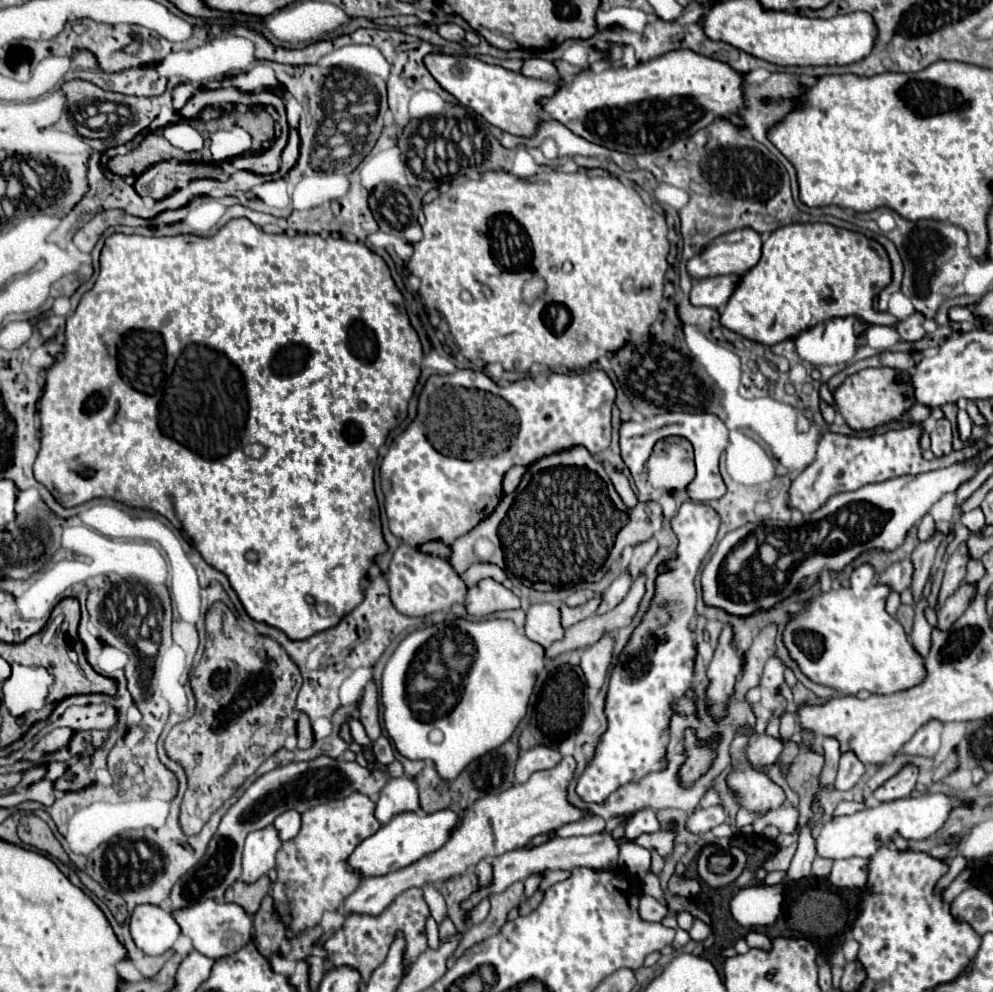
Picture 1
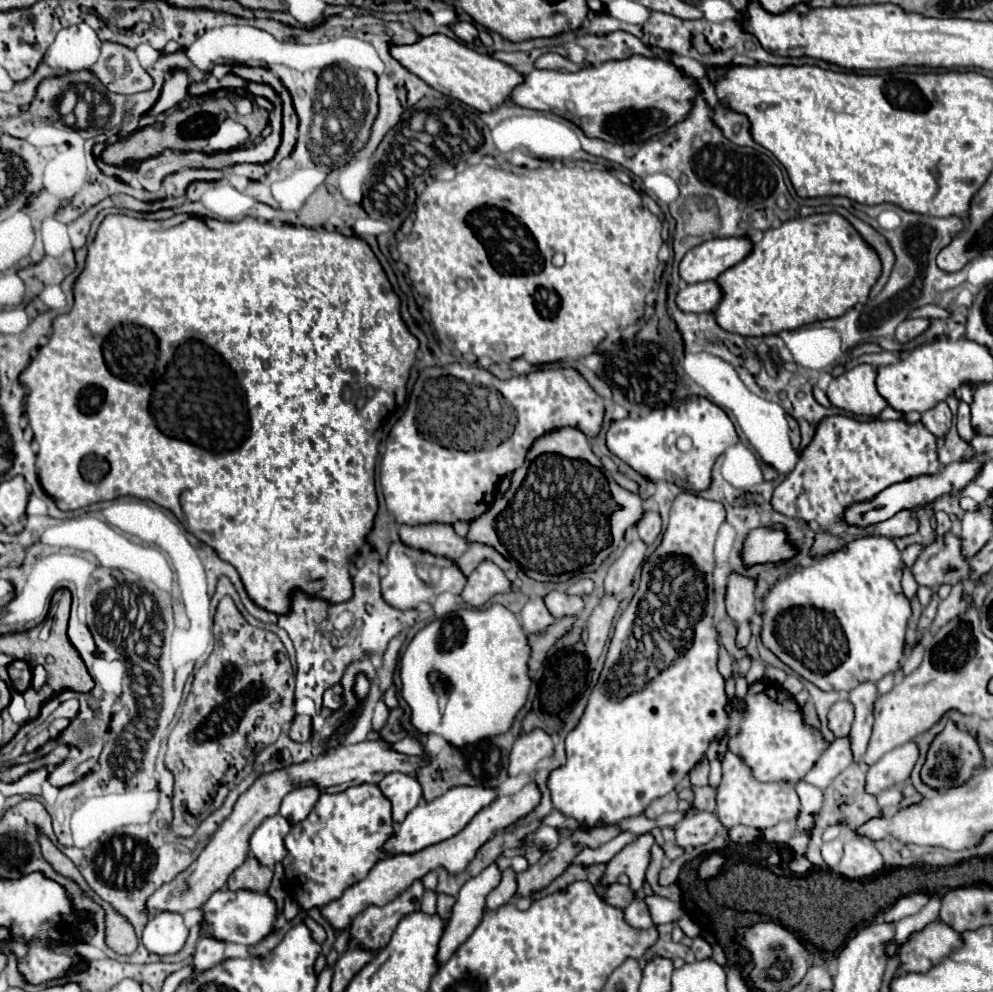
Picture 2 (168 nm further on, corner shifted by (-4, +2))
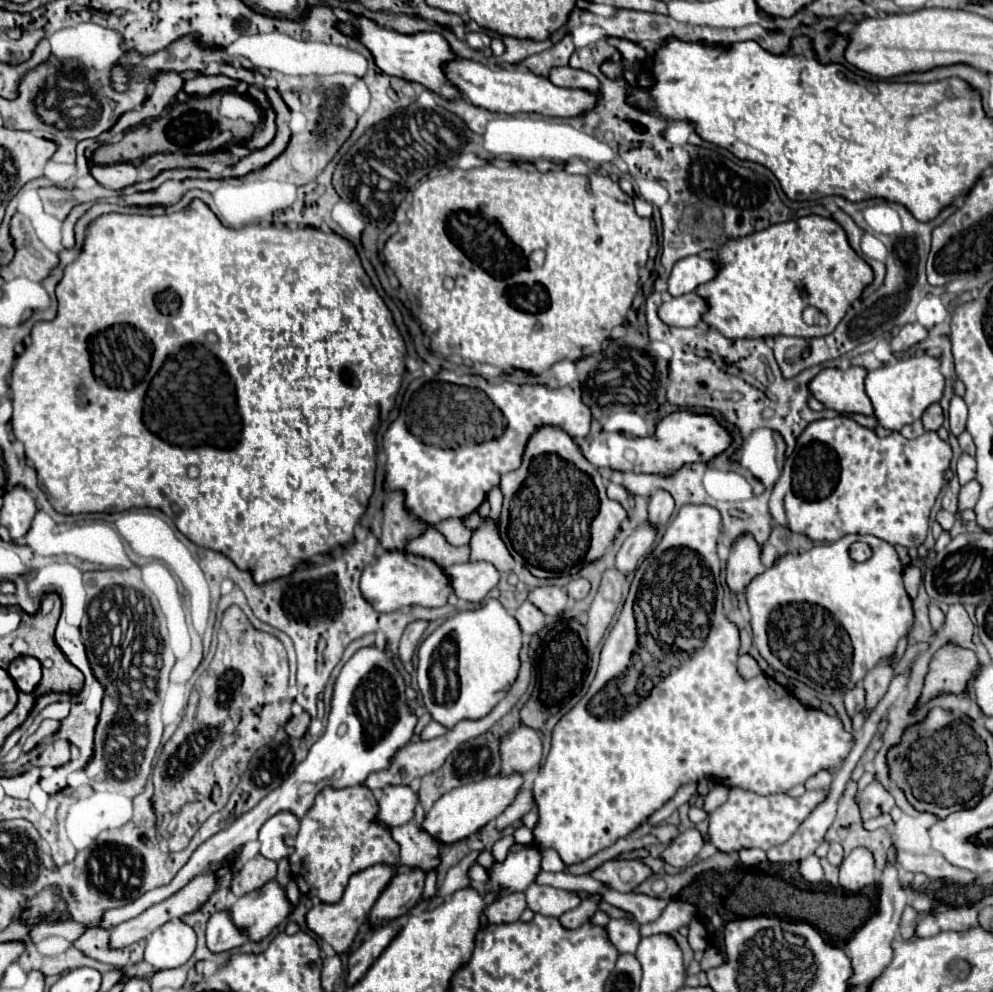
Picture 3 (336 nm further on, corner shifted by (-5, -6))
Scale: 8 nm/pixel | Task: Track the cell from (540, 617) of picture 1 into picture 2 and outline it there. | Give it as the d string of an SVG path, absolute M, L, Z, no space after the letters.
M530 598L520 612L520 620L522 620L522 628L526 630L526 634L542 632L544 628L552 626L552 622L556 622L552 614L548 612L548 608L544 606L542 598Z

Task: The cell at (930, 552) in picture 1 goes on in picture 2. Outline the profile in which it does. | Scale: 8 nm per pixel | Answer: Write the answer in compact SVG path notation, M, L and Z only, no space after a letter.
M936 512L936 520L938 520L936 530L934 530L936 538L944 538L952 530L952 522L950 522L950 518L948 518L946 512Z

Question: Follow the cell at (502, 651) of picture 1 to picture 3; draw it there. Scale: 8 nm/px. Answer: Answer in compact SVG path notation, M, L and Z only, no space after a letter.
M487 598L475 610L447 618L419 646L417 682L433 720L453 728L465 718L483 718L507 694L519 672L521 628L499 600Z

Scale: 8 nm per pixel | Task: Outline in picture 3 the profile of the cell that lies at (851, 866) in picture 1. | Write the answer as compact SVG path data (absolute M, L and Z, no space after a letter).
M865 848L853 850L839 866L839 886L847 892L859 892L875 882L875 860Z

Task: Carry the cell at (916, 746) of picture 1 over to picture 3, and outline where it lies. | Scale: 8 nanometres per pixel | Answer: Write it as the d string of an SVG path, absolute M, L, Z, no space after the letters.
M871 782L863 794L861 794L861 802L859 802L859 810L861 810L861 820L869 820L881 814L891 812L891 808L895 806L893 796L883 790L883 786L879 782Z

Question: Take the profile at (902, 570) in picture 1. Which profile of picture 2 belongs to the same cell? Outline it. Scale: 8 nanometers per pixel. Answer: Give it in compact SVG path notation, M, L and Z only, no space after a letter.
M948 534L948 538L940 538L940 542L932 542L930 546L926 546L910 566L914 580L922 584L918 586L916 594L920 604L928 606L930 588L966 582L968 564L970 562L960 556L960 540L954 534Z

